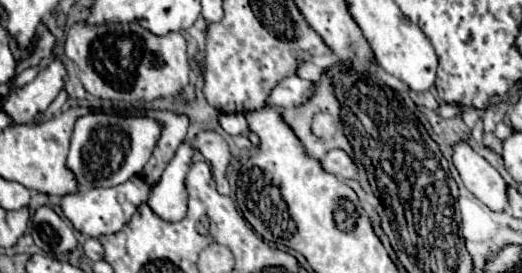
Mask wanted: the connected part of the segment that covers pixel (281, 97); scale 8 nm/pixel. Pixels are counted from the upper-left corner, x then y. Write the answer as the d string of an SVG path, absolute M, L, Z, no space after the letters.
M291 75L291 77L285 77L283 81L279 81L279 85L271 91L267 105L275 107L275 99L277 99L277 107L289 109L289 107L301 105L309 95L311 95L311 81Z

